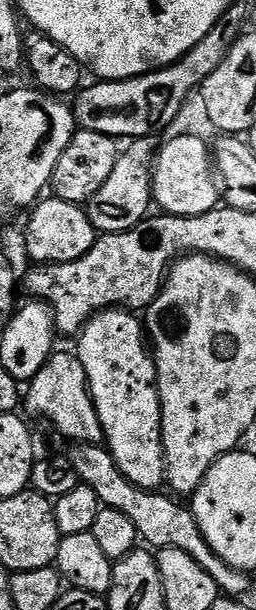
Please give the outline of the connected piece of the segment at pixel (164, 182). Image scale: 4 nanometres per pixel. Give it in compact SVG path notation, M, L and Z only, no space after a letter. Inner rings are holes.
M172 136L164 141L154 157L151 174L151 194L158 211L169 216L200 216L220 207L221 185L213 171L208 141L202 136Z

